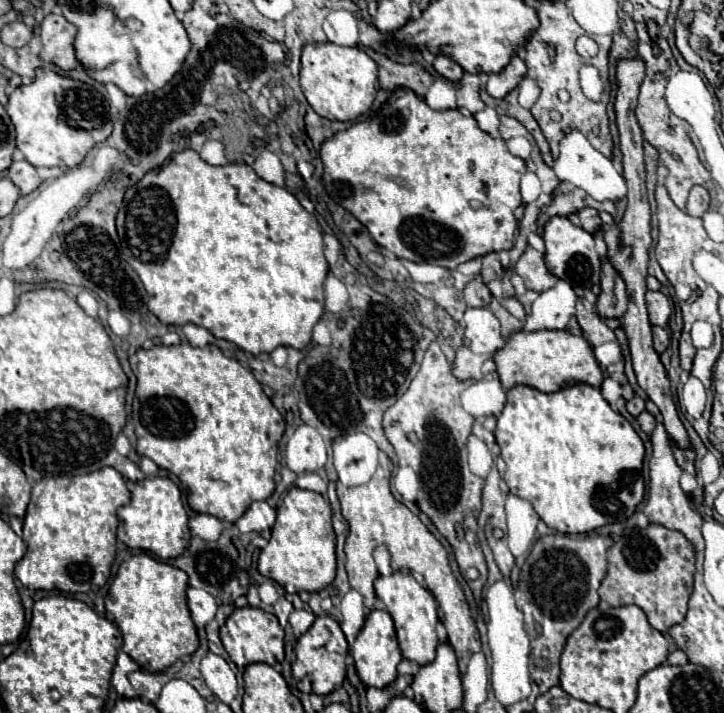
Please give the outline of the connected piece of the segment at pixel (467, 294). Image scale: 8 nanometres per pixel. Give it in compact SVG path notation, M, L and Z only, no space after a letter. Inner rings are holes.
M474 278L464 288L464 300L466 300L466 304L470 308L482 308L482 306L488 306L490 304L492 296L488 292L488 286L480 278Z

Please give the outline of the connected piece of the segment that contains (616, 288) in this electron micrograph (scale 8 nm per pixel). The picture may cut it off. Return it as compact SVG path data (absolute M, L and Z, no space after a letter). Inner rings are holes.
M602 258L602 276L600 276L602 294L598 296L596 308L604 318L621 319L626 312L626 286L622 286L622 278L614 274L612 266L606 266L606 258Z

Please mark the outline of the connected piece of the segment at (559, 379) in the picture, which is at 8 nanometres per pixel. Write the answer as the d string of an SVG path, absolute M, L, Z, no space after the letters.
M520 330L512 334L504 348L494 354L496 370L500 374L504 388L514 388L516 384L532 386L540 392L556 392L568 384L590 384L594 388L602 386L604 372L594 358L592 346L568 330Z

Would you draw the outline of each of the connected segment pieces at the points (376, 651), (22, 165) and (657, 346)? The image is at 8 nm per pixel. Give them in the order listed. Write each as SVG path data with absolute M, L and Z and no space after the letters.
M372 610L366 616L366 622L354 640L352 656L356 662L356 672L366 686L384 688L396 680L396 666L402 660L402 652L400 652L400 646L396 640L392 616L386 610Z
M26 160L14 162L14 164L8 168L8 172L10 172L10 180L18 186L18 190L20 190L22 196L34 192L34 190L42 184L42 180L40 180L38 174L36 174L36 168L30 166Z
M654 326L654 330L652 330L652 334L654 334L654 350L658 352L658 354L662 354L666 348L668 348L668 332L664 330L664 328L660 328L660 326Z

